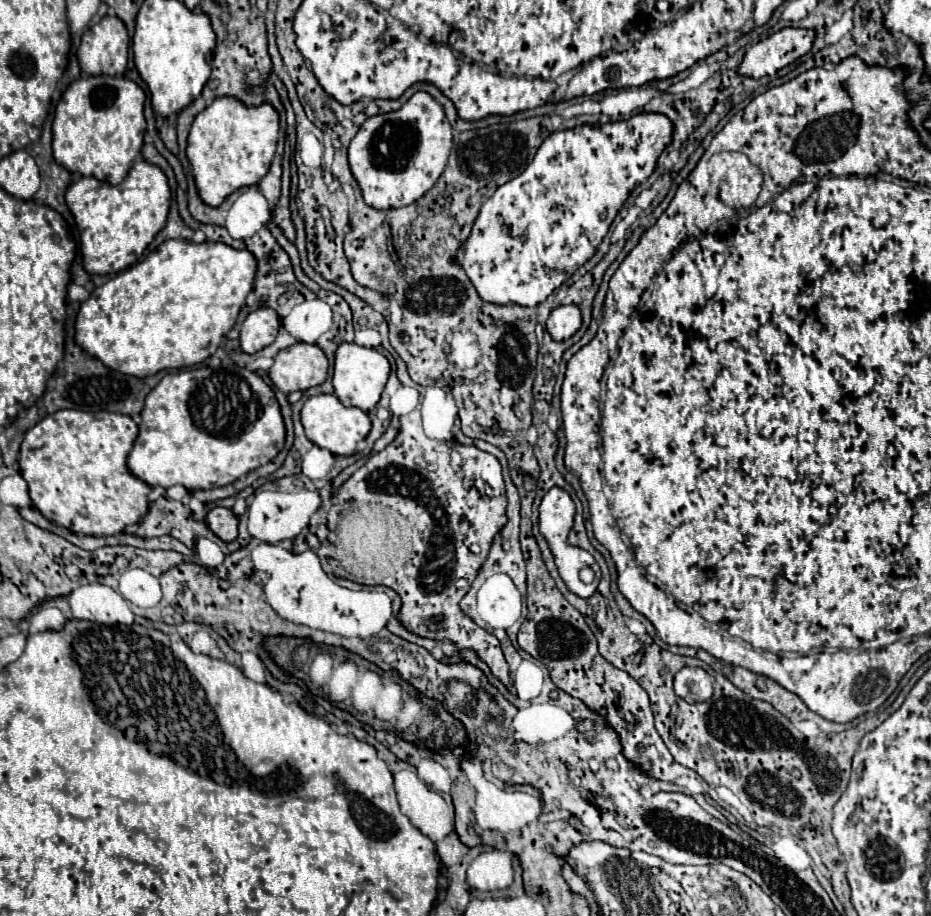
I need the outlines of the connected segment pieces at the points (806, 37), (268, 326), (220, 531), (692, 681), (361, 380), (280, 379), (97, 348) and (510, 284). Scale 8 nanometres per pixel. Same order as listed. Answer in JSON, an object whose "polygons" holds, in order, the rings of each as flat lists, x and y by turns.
{"polygons":[[[784,28,746,50,738,74,744,78,774,76,780,68,804,56,814,42,814,32,802,28]],[[260,308,248,314,240,330,240,348,246,354,256,354,276,340,280,318,272,308]],[[214,508,206,516,208,528,224,542,234,542,238,536,238,518,228,508]],[[682,668,674,676,674,692,690,704,704,702,712,696,714,680,702,668]],[[348,342,338,346,332,384,334,384,336,396,346,406,356,406,356,408,360,408,364,412,372,410,380,400,380,394,382,394,382,390,386,386,388,374,390,374,390,364,388,364,386,356,376,352,374,348,364,348,364,346,348,344]],[[296,342,276,354,268,376,284,394,308,390,326,380,328,360,318,346]],[[166,240,162,242,154,252,150,252,142,262,122,270,120,274,116,274,116,278,110,278,106,284,102,284,100,288,96,288,90,298,86,302,82,302,78,316,76,316,76,334,74,334,74,342,88,352,90,356,98,358,106,368,128,374,128,376,136,376,136,378,148,378,158,374,160,370,182,370,182,368,190,368,194,364,204,362,208,356,212,356,216,352,216,348,220,346,222,338,226,336,226,332,234,326,240,308,244,306,244,300,248,296,248,292,252,290,254,284,254,272,256,272,256,260,248,250,236,250,228,244,222,242,202,242,202,244,194,244,188,240]],[[638,114,628,120,578,126,550,134,538,148,530,166,514,180,500,186,480,208,470,236,458,252,460,266,474,284,478,296,490,304,518,304,534,308,560,288,586,260,590,260,606,236,612,220,630,190,642,184,656,168,656,160,670,142,672,124,662,114]]]}

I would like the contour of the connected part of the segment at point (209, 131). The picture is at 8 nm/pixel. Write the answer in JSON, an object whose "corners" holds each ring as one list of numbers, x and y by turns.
{"corners":[[216,98,200,112,188,134,186,156,194,170,196,190,204,204,218,208,238,188,258,184,270,170,278,140,278,112,270,104,246,108,236,98]]}

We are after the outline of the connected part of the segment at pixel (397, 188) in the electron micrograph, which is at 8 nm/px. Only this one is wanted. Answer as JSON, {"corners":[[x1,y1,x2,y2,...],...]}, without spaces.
{"corners":[[416,92,398,112,372,116,360,126,358,134,352,138,348,146,348,162,362,190,364,202,376,210,390,210,420,200,436,184,436,180,446,168,450,148,452,148,452,128,442,112,442,106,430,94]]}

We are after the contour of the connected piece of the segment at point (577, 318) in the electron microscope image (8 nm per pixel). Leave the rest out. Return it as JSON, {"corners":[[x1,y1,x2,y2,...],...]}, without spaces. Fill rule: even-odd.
{"corners":[[576,304,554,308,546,322,546,330,554,340,572,338,580,330,580,326,582,326,582,312]]}

